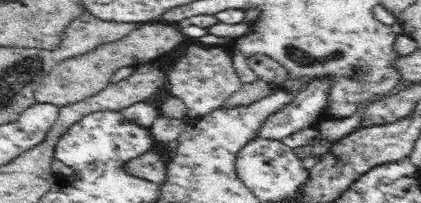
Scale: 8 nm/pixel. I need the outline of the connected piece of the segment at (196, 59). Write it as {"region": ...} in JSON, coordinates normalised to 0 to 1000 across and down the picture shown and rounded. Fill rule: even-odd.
{"region":[[[458,207],[397,355],[394,433],[418,483],[430,488],[447,532],[442,576],[454,591],[496,567],[504,542],[520,537],[537,483],[563,453],[575,424],[568,369],[553,330],[549,236]]]}

